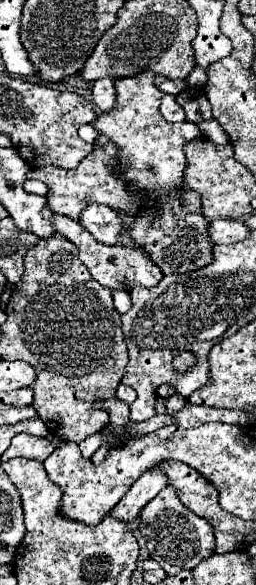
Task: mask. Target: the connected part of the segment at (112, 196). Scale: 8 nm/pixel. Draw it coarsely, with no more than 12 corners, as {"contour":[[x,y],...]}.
{"contour":[[105,141],[77,169],[31,169],[53,213],[79,219],[89,203],[137,215],[143,201]]}

